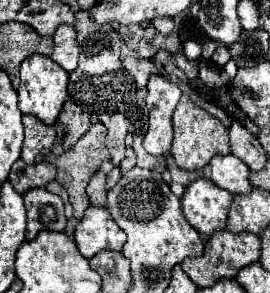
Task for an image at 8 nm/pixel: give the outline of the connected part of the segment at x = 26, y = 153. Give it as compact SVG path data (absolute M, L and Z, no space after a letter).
M23 115L23 127L25 127L25 141L21 149L21 159L31 165L45 161L55 141L55 129L47 127L35 115Z

